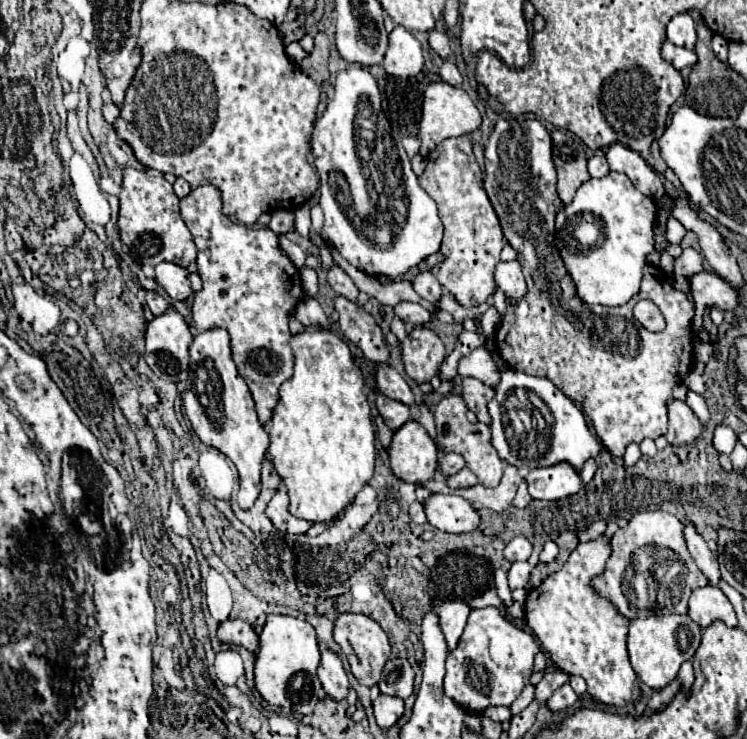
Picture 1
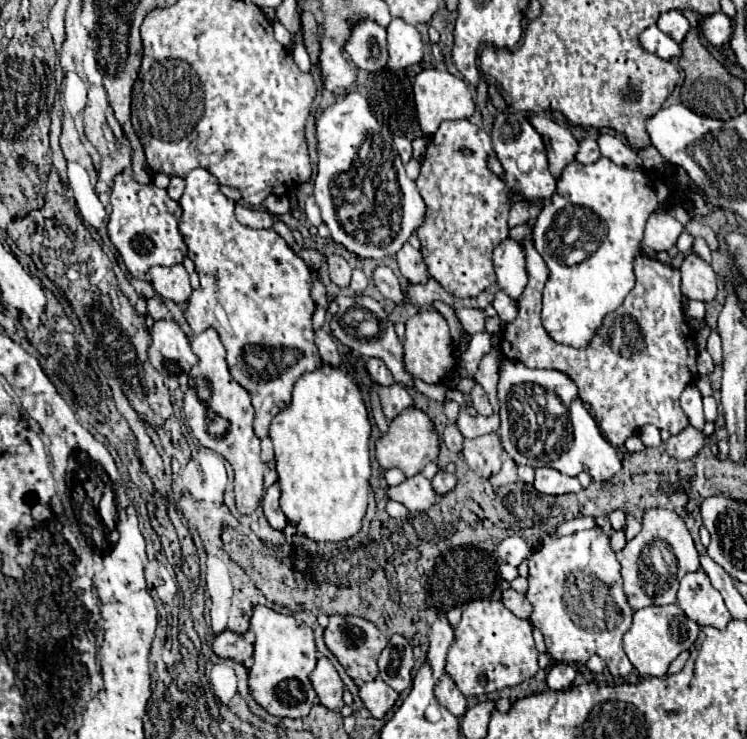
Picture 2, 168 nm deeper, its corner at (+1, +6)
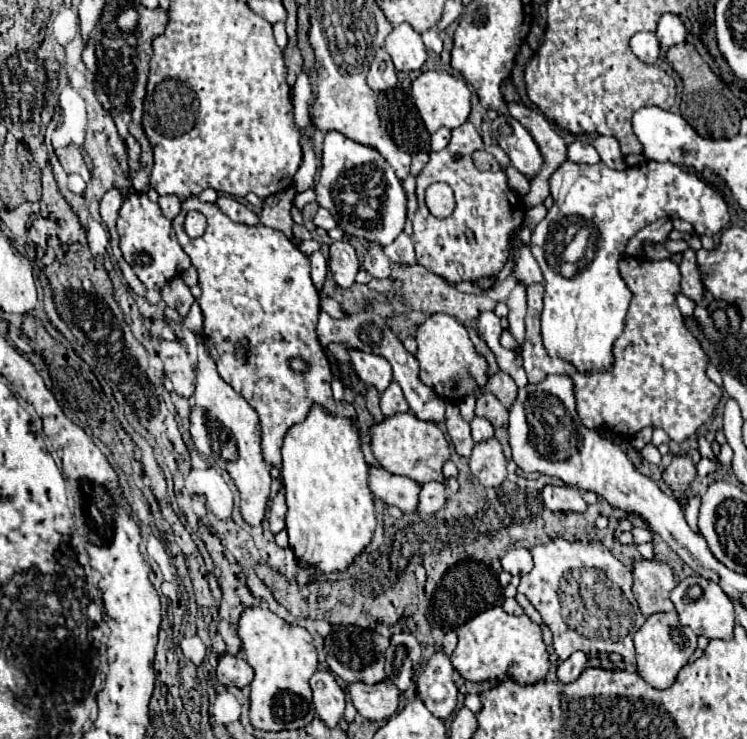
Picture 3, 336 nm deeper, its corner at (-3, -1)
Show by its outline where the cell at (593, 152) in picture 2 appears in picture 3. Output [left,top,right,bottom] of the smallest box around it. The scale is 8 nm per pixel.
[567,141,599,163]

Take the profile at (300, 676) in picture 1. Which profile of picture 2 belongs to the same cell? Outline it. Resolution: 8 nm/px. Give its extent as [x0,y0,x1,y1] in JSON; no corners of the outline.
[249,606,317,718]

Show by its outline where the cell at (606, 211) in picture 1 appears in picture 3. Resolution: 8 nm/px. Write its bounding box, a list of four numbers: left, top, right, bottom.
[531,161,731,373]

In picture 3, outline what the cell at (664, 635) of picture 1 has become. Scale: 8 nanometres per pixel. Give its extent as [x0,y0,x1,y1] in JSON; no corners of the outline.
[635,611,697,689]

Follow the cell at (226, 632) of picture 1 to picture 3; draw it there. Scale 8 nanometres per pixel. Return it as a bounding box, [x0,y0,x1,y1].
[217,655,253,687]

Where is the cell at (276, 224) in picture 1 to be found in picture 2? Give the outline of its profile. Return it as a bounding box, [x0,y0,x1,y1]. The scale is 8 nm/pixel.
[235,206,273,228]

